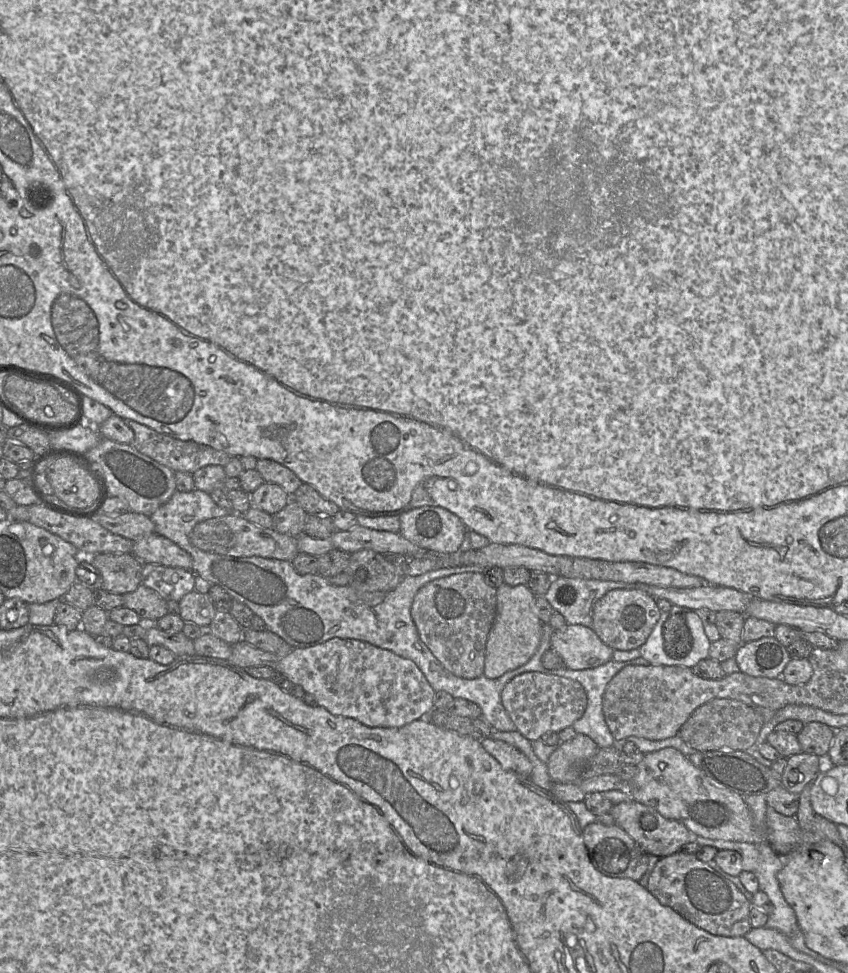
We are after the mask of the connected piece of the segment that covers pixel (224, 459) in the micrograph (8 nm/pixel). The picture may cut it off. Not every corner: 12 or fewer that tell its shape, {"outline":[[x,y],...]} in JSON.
{"outline":[[133,420],[132,446],[174,472],[225,466],[231,456]]}

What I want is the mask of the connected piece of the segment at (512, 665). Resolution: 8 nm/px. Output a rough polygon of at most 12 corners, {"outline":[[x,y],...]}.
{"outline":[[526,584],[497,588],[484,676],[537,651],[543,623]]}

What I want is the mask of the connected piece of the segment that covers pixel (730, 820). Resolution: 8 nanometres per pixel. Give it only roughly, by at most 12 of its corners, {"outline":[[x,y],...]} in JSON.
{"outline":[[679,750],[644,755],[630,797],[697,836],[764,841],[744,799]]}

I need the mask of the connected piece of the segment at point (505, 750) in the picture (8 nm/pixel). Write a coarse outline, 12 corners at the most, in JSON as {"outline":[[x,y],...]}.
{"outline":[[491,737],[480,743],[504,770],[530,776],[532,764],[516,747]]}

